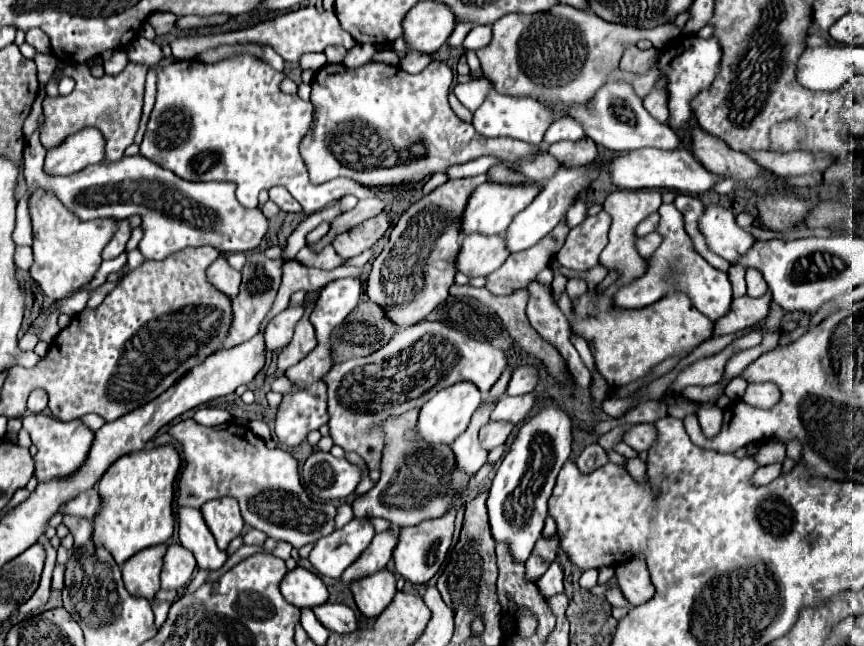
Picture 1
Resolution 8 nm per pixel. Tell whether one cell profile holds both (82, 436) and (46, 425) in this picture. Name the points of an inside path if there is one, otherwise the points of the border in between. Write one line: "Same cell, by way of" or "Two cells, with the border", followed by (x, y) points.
Same cell, by way of (53, 448)

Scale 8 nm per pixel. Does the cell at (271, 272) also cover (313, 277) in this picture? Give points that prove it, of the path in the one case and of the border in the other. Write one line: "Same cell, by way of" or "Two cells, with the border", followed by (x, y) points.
Two cells, with the border (260, 333), (261, 322), (265, 319), (267, 312), (272, 308), (276, 299), (282, 280), (283, 265), (287, 260)

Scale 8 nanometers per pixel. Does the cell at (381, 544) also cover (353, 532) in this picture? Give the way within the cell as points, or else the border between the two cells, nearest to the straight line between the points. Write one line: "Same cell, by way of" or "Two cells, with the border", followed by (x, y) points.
Two cells, with the border (340, 581), (343, 572), (346, 572), (346, 569), (361, 556), (376, 533)

